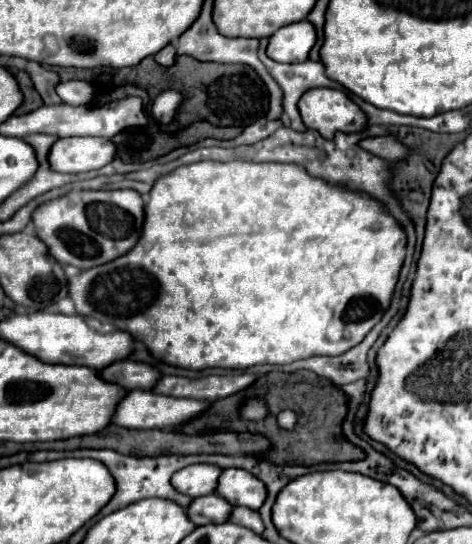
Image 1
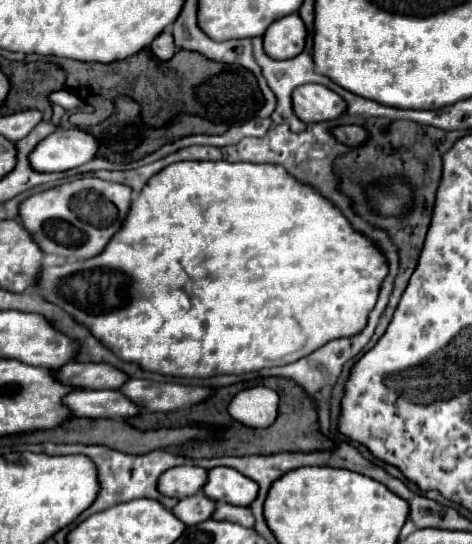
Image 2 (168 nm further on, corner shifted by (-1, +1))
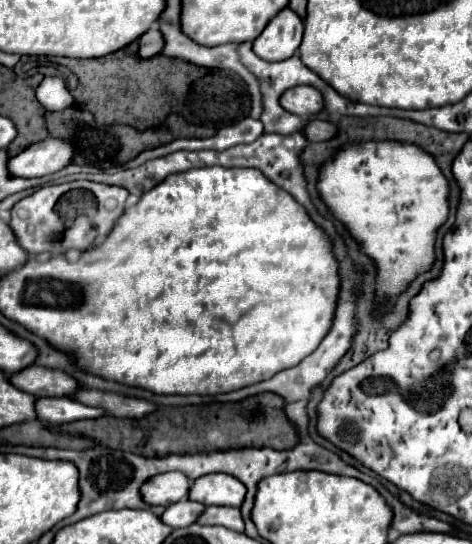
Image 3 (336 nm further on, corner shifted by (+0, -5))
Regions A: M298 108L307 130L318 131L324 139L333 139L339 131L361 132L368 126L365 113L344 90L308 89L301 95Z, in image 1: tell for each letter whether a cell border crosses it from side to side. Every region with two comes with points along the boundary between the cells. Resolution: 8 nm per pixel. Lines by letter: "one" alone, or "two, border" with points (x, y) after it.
A: one

